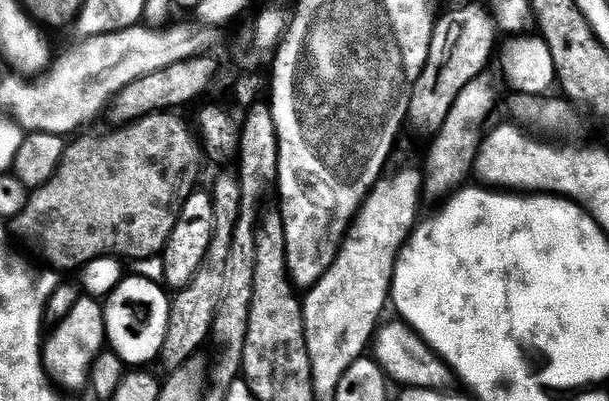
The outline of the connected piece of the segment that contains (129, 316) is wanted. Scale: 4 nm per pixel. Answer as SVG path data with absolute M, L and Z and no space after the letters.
M147 276L140 281L143 284L141 298L139 294L123 294L125 290L119 289L119 294L108 296L103 306L108 349L119 355L129 368L145 368L148 362L156 363L160 359L169 323L171 298L166 287L161 284L156 286Z

